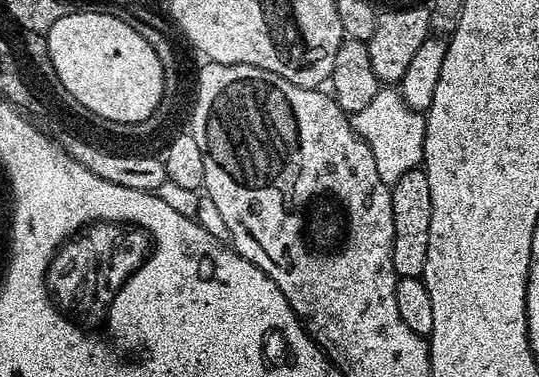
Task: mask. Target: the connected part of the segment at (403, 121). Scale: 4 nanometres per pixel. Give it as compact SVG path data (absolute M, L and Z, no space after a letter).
M383 87L369 103L369 107L361 107L353 117L353 128L373 151L373 159L377 163L377 175L388 187L397 183L405 171L420 168L423 159L423 144L427 130L427 118L418 109L410 109L398 88Z

